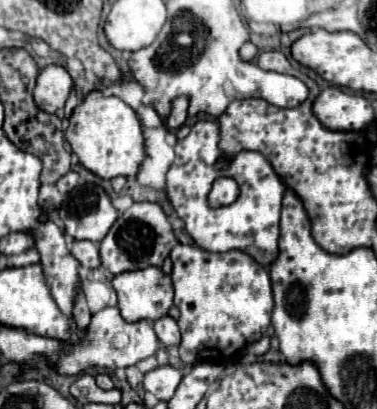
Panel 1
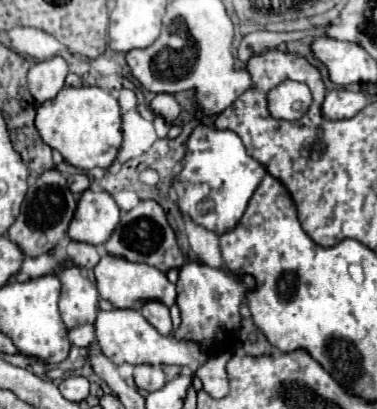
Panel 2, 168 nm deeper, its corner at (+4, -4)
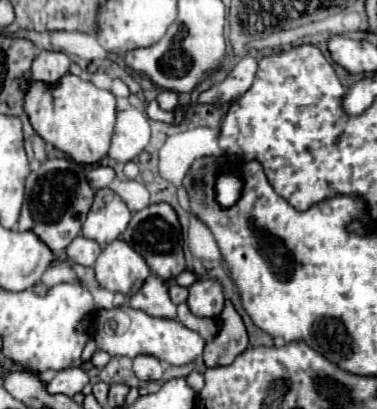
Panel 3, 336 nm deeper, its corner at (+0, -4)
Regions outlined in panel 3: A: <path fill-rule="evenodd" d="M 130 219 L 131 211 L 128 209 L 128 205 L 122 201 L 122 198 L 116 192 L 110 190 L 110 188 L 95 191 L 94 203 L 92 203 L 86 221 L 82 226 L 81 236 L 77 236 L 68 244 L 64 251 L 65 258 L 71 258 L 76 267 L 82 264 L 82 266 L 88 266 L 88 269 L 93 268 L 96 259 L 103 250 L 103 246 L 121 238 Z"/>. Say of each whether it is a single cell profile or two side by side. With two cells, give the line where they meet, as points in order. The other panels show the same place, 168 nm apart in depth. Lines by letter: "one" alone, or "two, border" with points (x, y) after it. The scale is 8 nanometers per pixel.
A: two, border (81, 235), (83, 234), (94, 239), (102, 247)

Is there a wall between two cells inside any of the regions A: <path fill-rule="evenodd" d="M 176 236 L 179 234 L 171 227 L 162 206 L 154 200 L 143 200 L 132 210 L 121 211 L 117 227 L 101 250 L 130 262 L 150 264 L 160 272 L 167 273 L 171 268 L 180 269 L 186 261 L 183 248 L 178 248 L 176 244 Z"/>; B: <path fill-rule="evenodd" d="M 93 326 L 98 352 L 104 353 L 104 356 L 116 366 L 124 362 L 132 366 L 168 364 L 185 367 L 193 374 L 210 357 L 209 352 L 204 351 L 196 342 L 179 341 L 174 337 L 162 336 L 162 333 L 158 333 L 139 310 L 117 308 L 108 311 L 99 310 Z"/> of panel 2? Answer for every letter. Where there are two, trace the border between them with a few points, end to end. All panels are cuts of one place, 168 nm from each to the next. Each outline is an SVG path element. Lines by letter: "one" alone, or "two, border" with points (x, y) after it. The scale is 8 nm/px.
A: one
B: one

